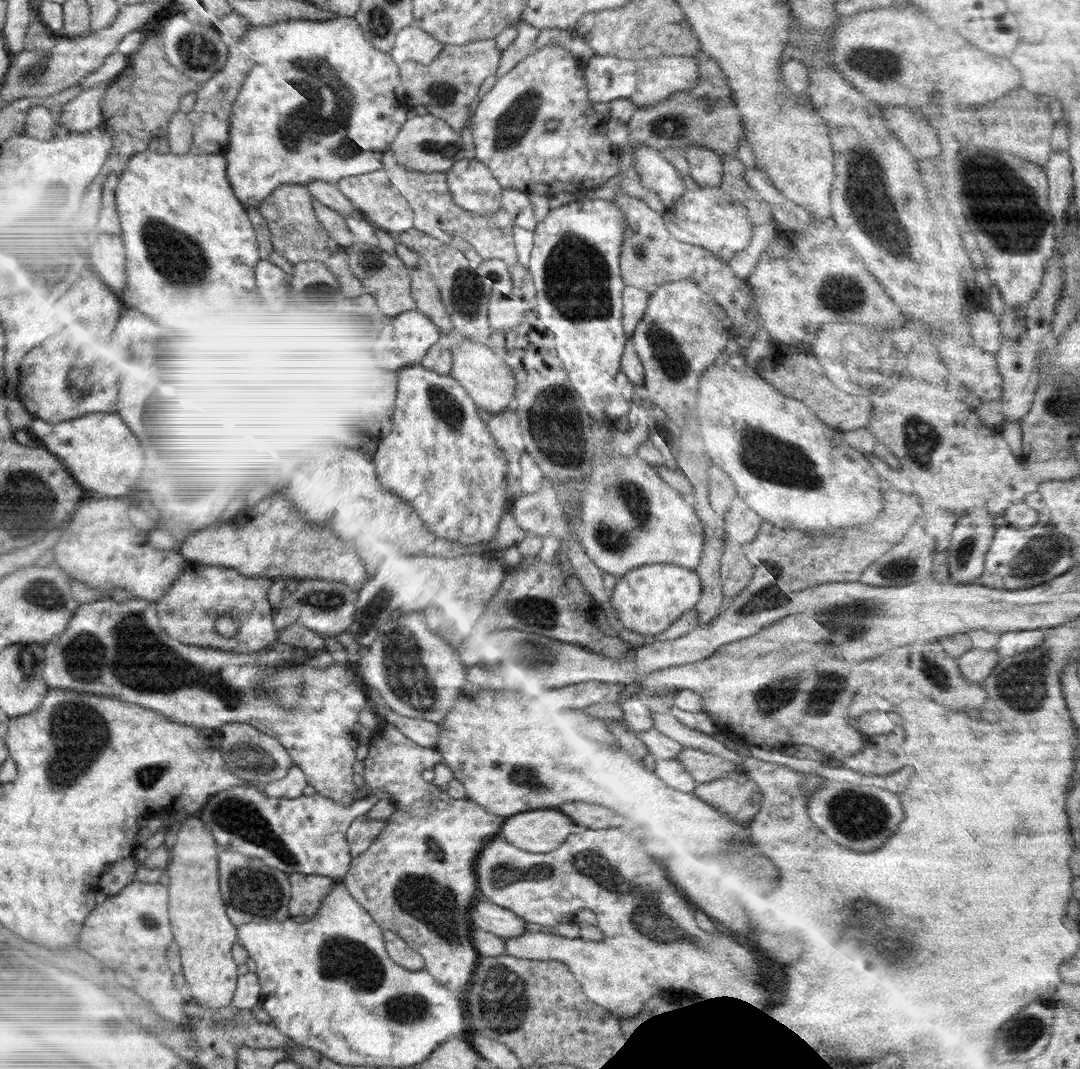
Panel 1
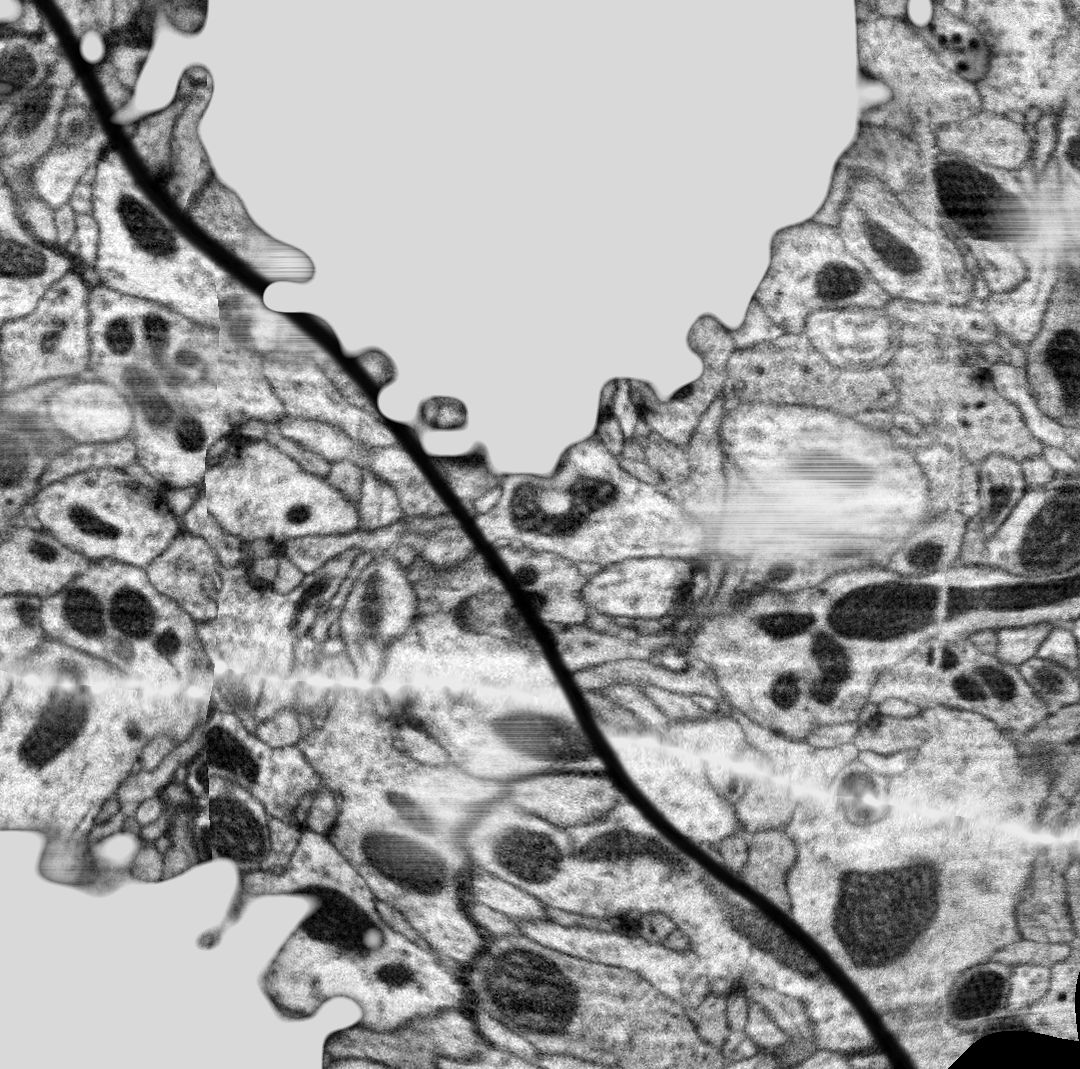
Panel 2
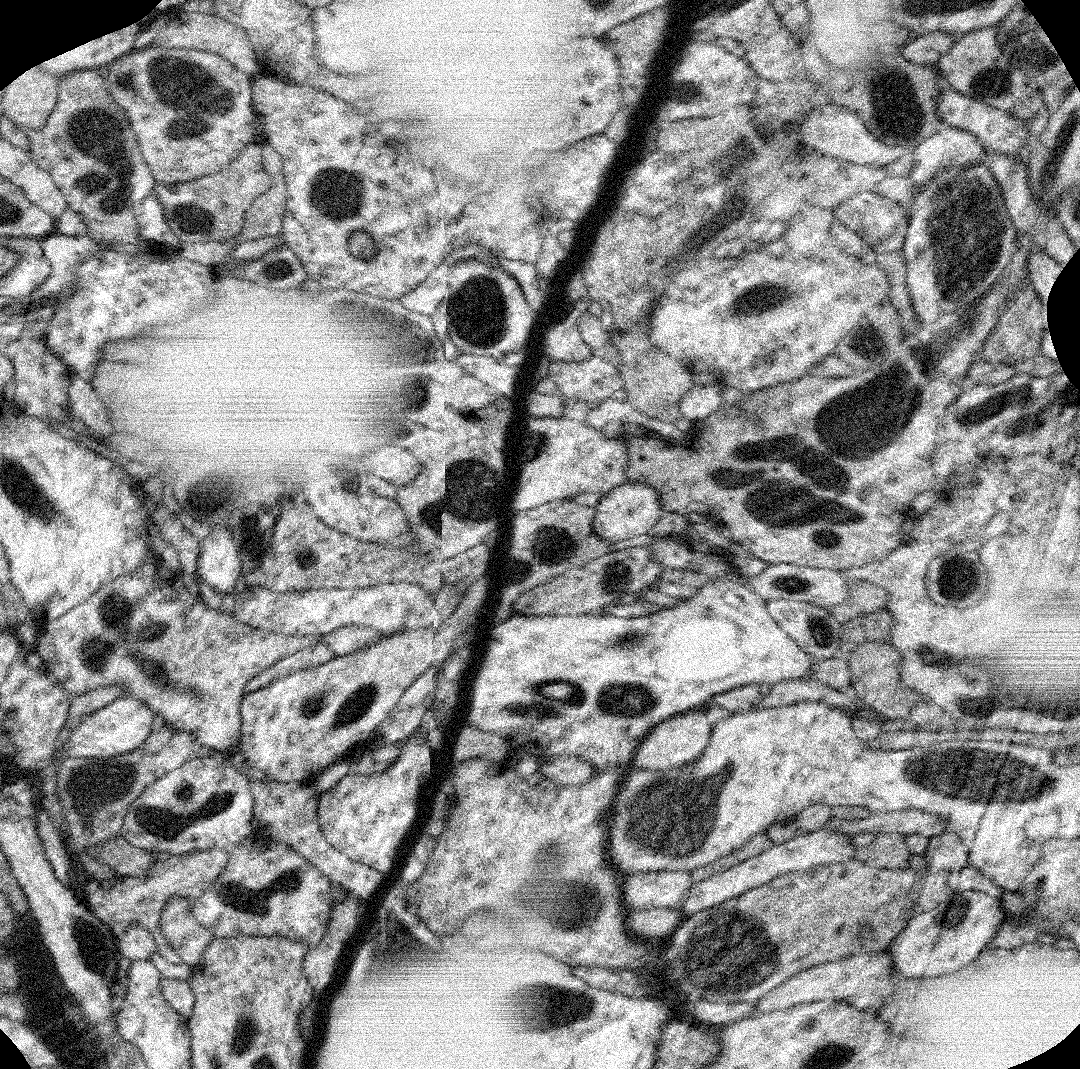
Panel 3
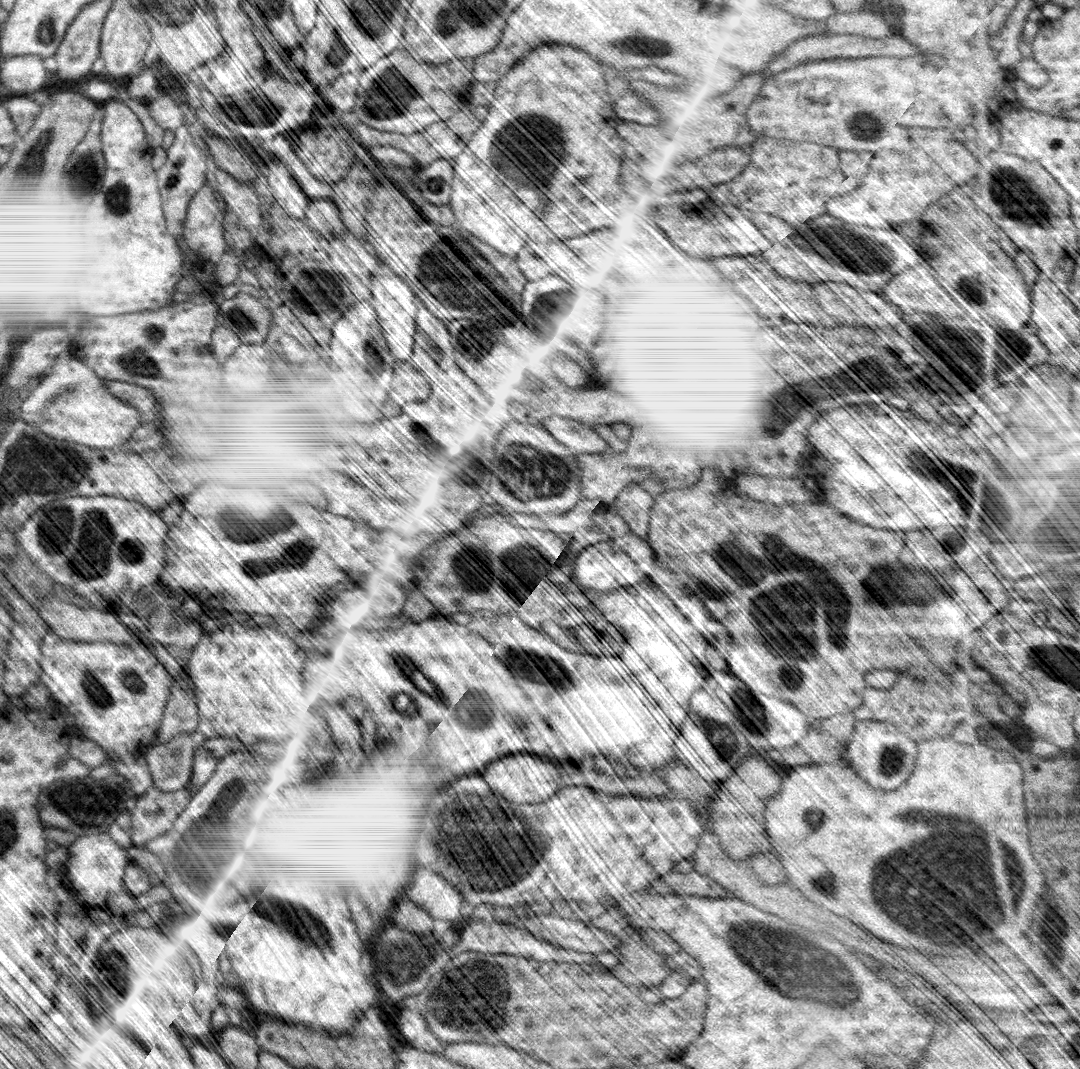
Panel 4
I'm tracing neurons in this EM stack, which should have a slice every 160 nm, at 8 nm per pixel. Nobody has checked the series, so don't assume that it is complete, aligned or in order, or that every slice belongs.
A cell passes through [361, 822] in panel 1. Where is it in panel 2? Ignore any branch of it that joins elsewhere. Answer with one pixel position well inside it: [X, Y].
[325, 812]

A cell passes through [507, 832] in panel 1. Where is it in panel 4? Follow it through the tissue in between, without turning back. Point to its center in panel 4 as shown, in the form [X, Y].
[524, 779]

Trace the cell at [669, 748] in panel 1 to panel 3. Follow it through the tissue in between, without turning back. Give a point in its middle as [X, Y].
[824, 588]

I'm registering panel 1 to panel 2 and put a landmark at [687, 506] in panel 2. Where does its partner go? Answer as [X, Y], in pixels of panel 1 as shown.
[692, 514]

